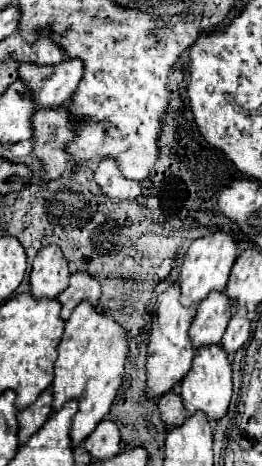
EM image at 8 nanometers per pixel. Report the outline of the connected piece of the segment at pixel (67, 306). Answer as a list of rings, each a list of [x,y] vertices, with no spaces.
[[[74,272],[70,276],[70,286],[60,292],[58,300],[62,302],[62,318],[68,320],[72,310],[82,302],[82,300],[88,300],[90,304],[98,304],[100,300],[100,294],[102,294],[102,286],[100,282],[88,274],[88,272]]]

